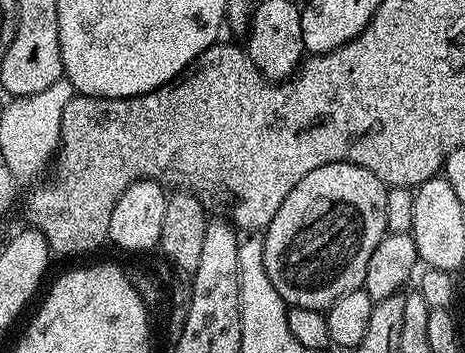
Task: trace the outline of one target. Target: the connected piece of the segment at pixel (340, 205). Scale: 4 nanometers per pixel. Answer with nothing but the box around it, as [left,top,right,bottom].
[262,162,387,310]

